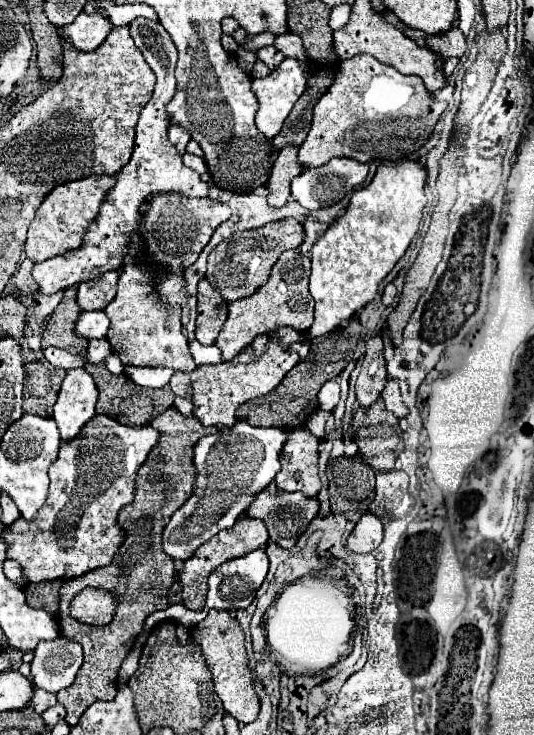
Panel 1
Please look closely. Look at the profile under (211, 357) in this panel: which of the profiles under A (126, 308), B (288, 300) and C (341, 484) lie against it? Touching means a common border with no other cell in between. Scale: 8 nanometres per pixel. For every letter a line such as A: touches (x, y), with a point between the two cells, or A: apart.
A: touches (192, 355)
B: touches (220, 351)
C: apart

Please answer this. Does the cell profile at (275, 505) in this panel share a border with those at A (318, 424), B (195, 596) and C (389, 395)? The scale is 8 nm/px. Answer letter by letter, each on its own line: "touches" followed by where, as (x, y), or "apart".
A: apart
B: touches (262, 521)
C: apart

